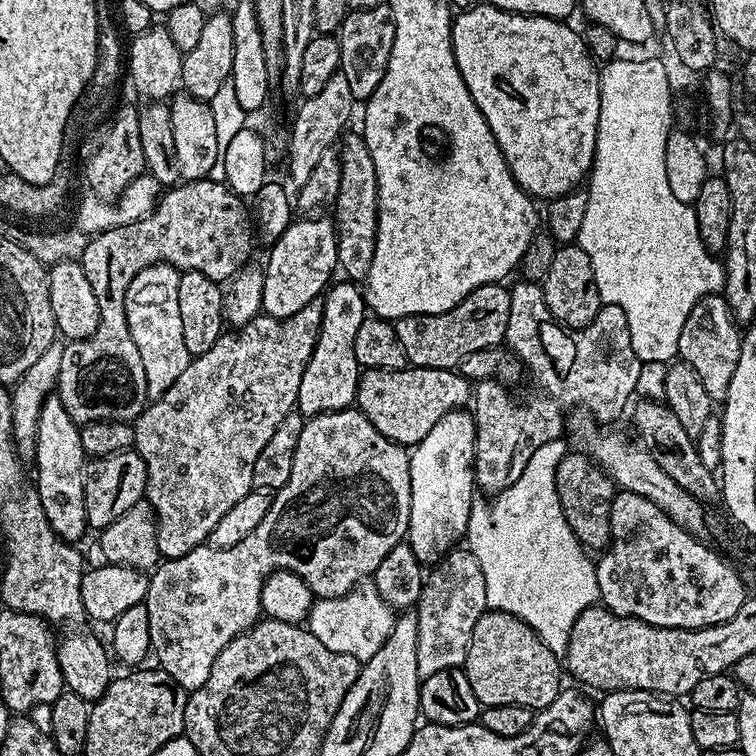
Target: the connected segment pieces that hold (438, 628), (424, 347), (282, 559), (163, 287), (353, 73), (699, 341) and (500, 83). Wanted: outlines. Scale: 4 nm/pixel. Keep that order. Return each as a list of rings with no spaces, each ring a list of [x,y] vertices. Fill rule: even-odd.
[[[457,546],[447,552],[442,559],[427,573],[420,601],[414,609],[418,618],[418,674],[426,677],[438,670],[461,667],[472,644],[474,626],[483,612],[489,611],[486,602],[486,578],[482,574],[482,566],[478,566],[478,558],[467,547]]]
[[[503,283],[478,286],[458,306],[446,310],[442,314],[418,314],[404,316],[395,321],[398,342],[402,342],[402,350],[406,350],[409,365],[418,368],[450,368],[455,369],[466,358],[466,354],[474,354],[478,350],[494,348],[505,343],[506,322],[510,318],[510,291]]]
[[[355,406],[307,417],[302,426],[302,434],[298,434],[298,447],[294,450],[294,466],[290,466],[290,478],[272,496],[272,505],[270,510],[266,510],[266,518],[262,518],[262,522],[258,522],[258,526],[254,526],[254,530],[250,530],[250,534],[246,534],[246,538],[242,538],[242,542],[238,542],[238,546],[213,548],[211,544],[205,542],[178,558],[165,559],[151,573],[148,581],[148,592],[144,595],[143,604],[146,606],[146,614],[148,615],[151,651],[154,653],[154,660],[156,656],[155,663],[163,668],[166,674],[170,674],[170,678],[174,678],[174,682],[178,682],[178,686],[182,686],[185,690],[202,686],[202,682],[206,682],[206,678],[210,678],[210,670],[225,646],[234,637],[242,634],[261,619],[262,586],[266,582],[266,578],[275,572],[298,574],[298,578],[302,578],[302,582],[306,582],[306,586],[316,598],[341,596],[350,591],[351,588],[375,577],[378,566],[382,566],[382,558],[386,558],[386,554],[390,554],[390,550],[394,550],[394,546],[401,544],[408,534],[408,523],[410,522],[409,455],[409,449],[405,445],[396,444],[390,438],[383,436],[374,426],[374,422],[370,422],[370,418],[366,418],[366,414]]]
[[[152,264],[142,270],[130,282],[126,290],[126,322],[130,326],[130,338],[134,338],[134,346],[138,346],[138,354],[142,354],[142,370],[146,370],[146,390],[149,401],[158,399],[178,378],[182,370],[186,370],[190,359],[186,350],[186,342],[182,342],[182,314],[178,314],[178,282],[180,272],[171,264]]]
[[[387,3],[370,10],[349,11],[348,17],[340,23],[340,71],[346,74],[353,101],[367,102],[378,90],[382,74],[386,74],[392,57],[396,24],[392,21],[392,10]]]
[[[720,294],[699,300],[682,325],[682,335],[678,338],[679,359],[698,374],[698,382],[706,386],[706,394],[710,394],[713,402],[724,401],[726,390],[730,390],[730,378],[734,378],[734,366],[738,366],[740,357],[741,339],[741,329]]]
[[[482,2],[477,8],[465,8],[455,13],[452,21],[452,49],[458,70],[478,106],[478,110],[482,110],[490,130],[510,166],[510,174],[518,182],[518,186],[522,186],[524,192],[537,201],[541,200],[540,202],[557,200],[559,196],[565,196],[567,192],[577,191],[587,181],[592,170],[596,153],[598,114],[600,113],[600,68],[597,61],[589,56],[583,35],[579,31],[575,32],[568,22],[560,18],[508,12],[505,8],[496,8],[490,2]]]

